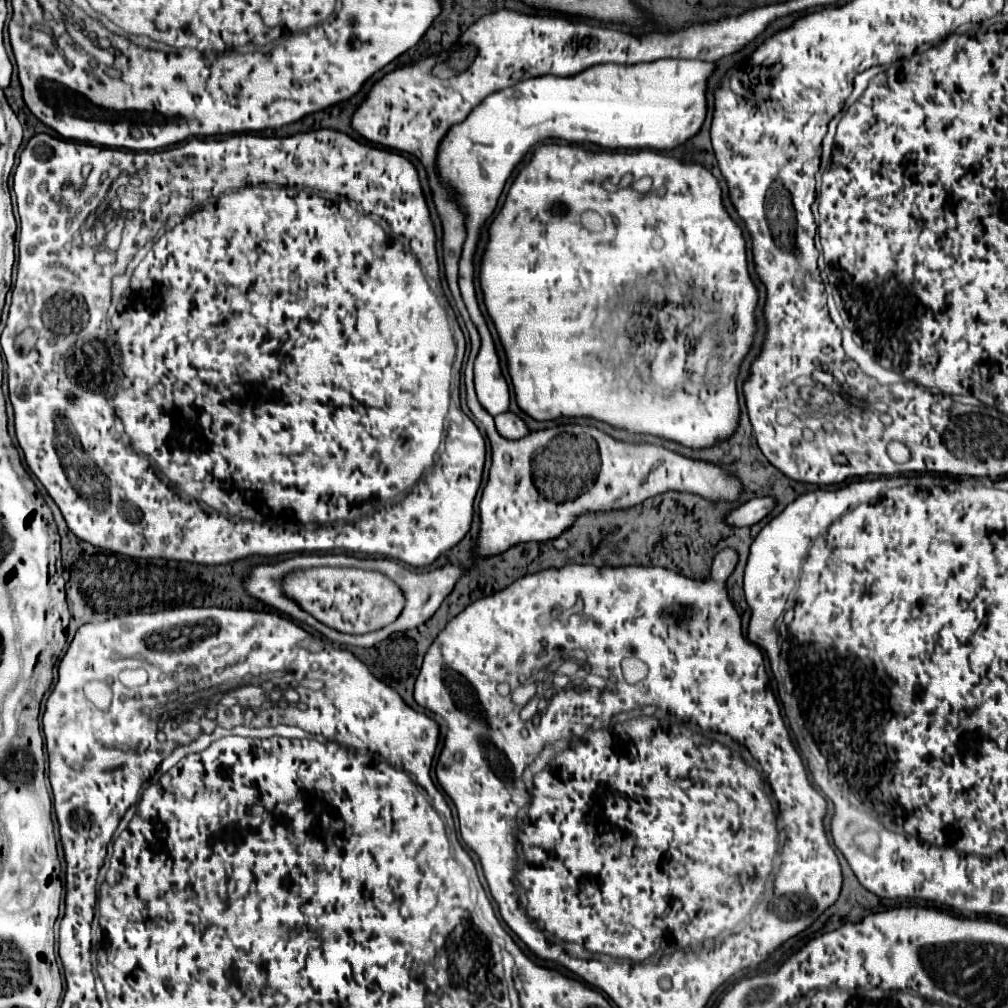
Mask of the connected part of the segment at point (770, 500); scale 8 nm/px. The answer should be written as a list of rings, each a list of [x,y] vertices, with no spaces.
[[[774,496],[752,498],[746,504],[742,504],[740,508],[732,510],[726,520],[732,526],[752,526],[752,524],[760,522],[764,516],[768,516],[774,508],[776,508],[776,498]]]

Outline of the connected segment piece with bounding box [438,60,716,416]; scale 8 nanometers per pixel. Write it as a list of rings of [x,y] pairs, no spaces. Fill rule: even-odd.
[[[654,60],[654,62],[642,62],[642,64],[602,64],[602,66],[590,66],[588,70],[558,78],[558,76],[538,76],[524,80],[520,84],[514,84],[512,88],[504,88],[496,94],[490,94],[474,112],[468,114],[468,118],[462,124],[456,124],[446,138],[440,144],[438,154],[438,172],[442,176],[442,182],[456,188],[460,204],[468,216],[466,228],[468,238],[462,250],[460,260],[460,292],[464,298],[464,304],[470,312],[472,322],[476,324],[482,346],[478,352],[478,358],[474,362],[474,384],[480,404],[492,414],[502,414],[510,406],[510,390],[508,382],[502,376],[500,360],[496,354],[496,346],[492,340],[492,334],[488,330],[486,318],[480,312],[476,288],[474,288],[474,254],[480,240],[480,230],[484,222],[492,216],[498,198],[504,190],[506,180],[514,172],[514,168],[524,160],[530,148],[544,140],[564,140],[570,144],[594,144],[604,150],[656,150],[656,152],[670,152],[700,132],[704,120],[706,120],[706,86],[710,76],[716,72],[716,64],[702,62],[702,60]]]

